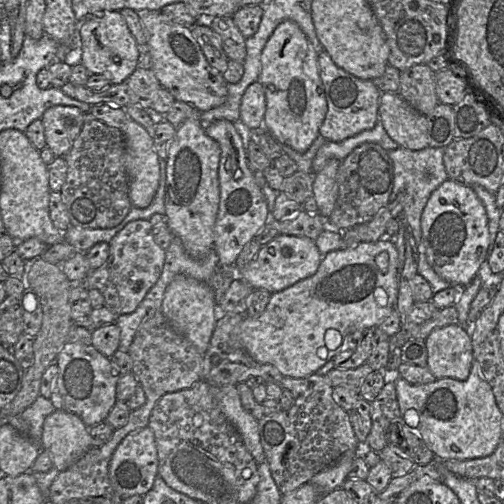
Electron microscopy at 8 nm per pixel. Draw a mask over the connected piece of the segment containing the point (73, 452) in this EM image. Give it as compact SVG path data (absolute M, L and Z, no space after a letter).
M55 410L45 418L41 447L49 451L59 472L73 465L92 447L89 428L78 415L64 410Z

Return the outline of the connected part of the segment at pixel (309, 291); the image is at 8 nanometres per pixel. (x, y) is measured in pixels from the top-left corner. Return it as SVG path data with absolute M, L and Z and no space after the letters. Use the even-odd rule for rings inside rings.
M384 234L377 242L363 242L355 245L347 245L346 247L327 253L322 256L321 264L317 272L306 279L300 280L294 285L285 288L282 291L271 294L269 303L265 311L259 317L250 317L245 315L245 318L239 325L239 342L244 349L254 360L275 366L283 375L293 378L303 378L315 374L318 369L324 366L328 361L334 359L335 356L342 351L348 349L348 344L351 341L358 340L364 329L378 327L386 318L388 318L394 310L397 310L397 298L399 293L399 256L395 247L393 237ZM329 329L336 329L342 334L342 344L335 350L327 348L325 343L325 334Z

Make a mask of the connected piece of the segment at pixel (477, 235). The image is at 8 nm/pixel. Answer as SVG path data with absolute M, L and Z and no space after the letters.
M447 179L434 190L421 216L422 251L429 265L451 286L469 285L487 259L490 244L486 209L474 189Z

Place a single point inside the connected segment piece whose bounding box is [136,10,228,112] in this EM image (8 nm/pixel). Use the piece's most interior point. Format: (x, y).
(180, 66)

